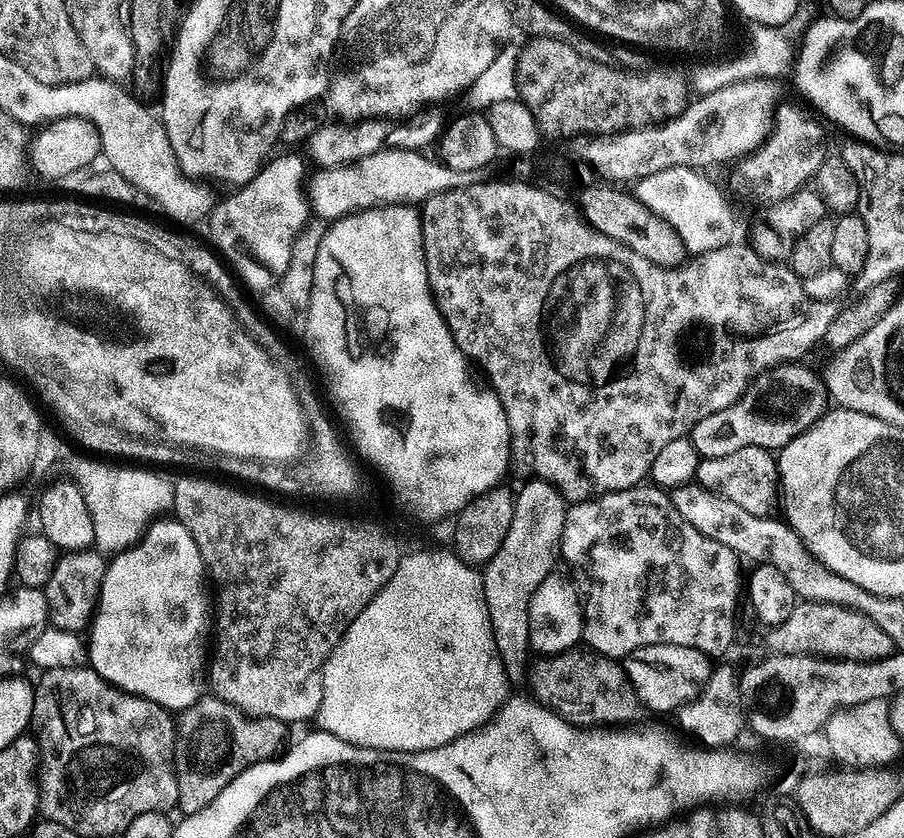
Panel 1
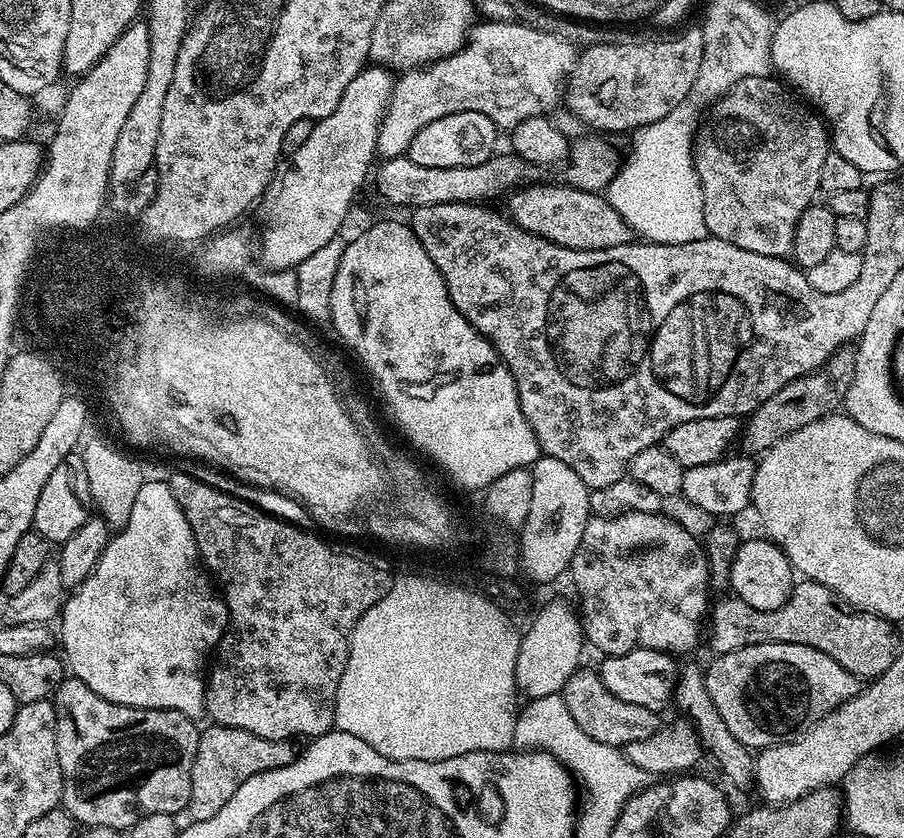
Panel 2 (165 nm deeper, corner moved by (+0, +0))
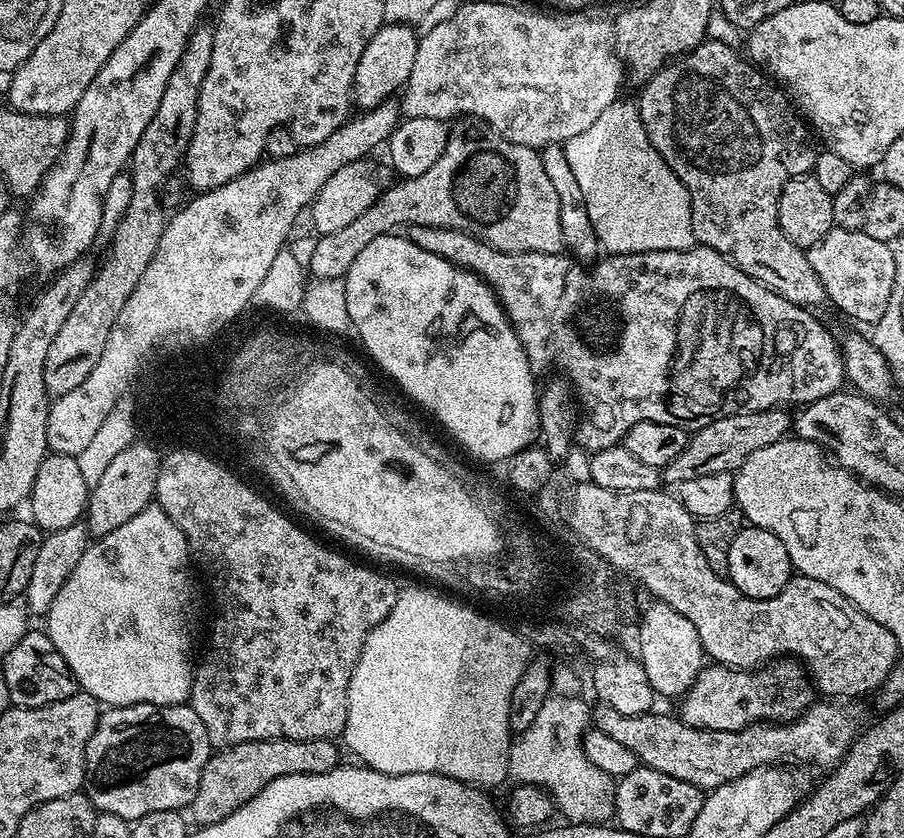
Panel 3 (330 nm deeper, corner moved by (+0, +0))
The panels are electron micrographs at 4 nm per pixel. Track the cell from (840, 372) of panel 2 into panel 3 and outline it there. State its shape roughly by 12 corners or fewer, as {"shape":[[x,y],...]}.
{"shape":[[787,407],[739,412],[689,435],[665,485],[735,473],[793,431]]}

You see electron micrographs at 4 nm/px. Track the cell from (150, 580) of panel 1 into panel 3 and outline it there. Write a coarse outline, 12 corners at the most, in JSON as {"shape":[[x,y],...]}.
{"shape":[[159,506],[46,613],[104,706],[192,695],[188,539]]}

